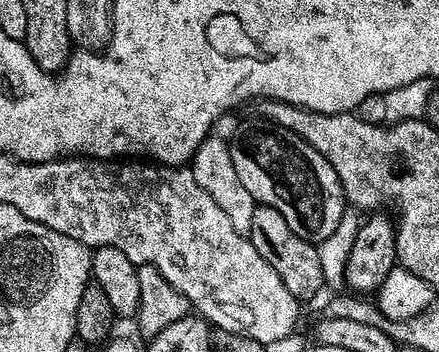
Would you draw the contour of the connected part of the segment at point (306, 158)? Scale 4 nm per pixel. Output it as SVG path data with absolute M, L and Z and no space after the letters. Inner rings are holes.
M257 120L254 126L245 126L237 134L237 139L231 142L231 160L235 160L235 173L247 192L262 206L271 206L282 213L287 224L297 236L303 240L319 244L339 228L339 220L347 213L345 189L341 186L335 168L331 166L321 153L307 140L303 140L295 132L277 126L273 122Z

